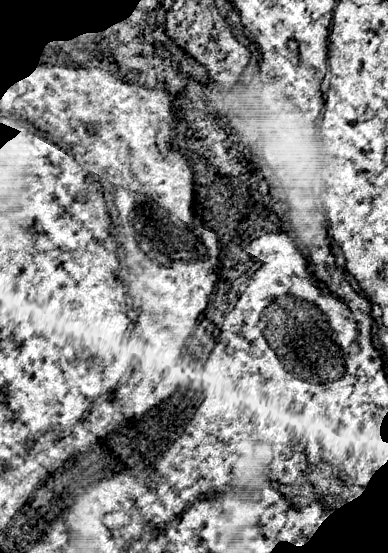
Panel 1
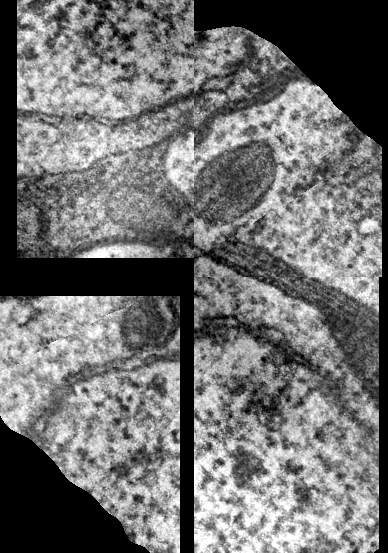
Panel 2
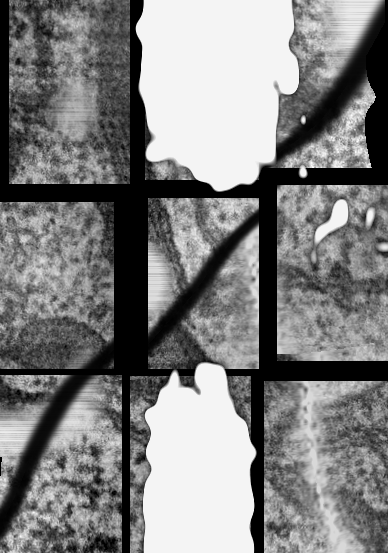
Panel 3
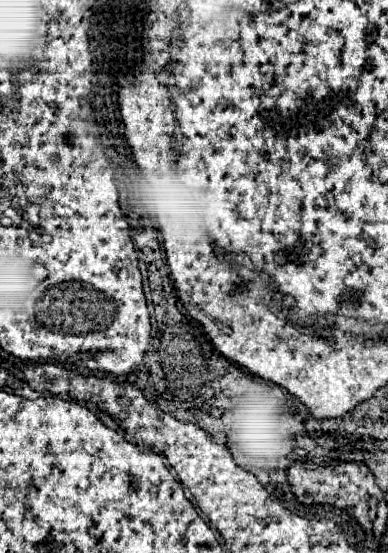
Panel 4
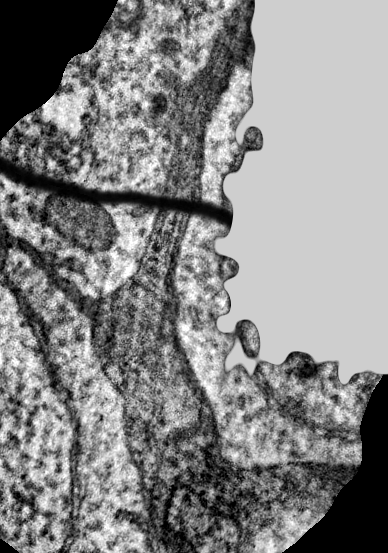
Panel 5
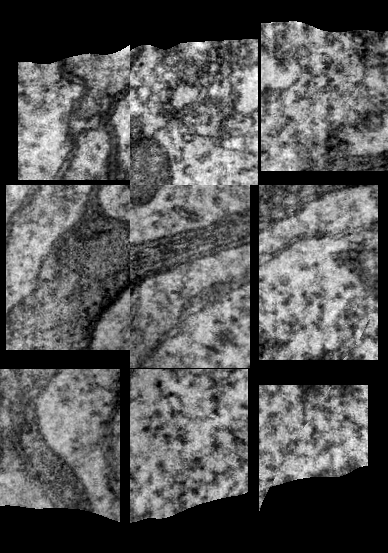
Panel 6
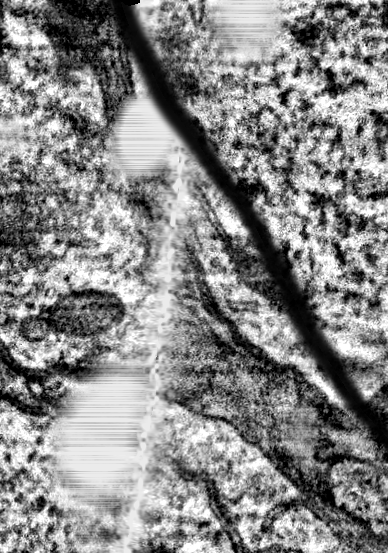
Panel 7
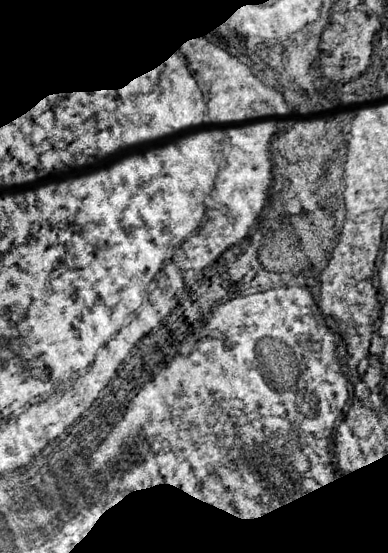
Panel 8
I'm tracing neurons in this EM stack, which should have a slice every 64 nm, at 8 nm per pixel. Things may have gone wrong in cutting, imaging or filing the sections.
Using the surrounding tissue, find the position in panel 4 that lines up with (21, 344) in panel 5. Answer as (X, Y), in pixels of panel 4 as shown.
(88, 438)

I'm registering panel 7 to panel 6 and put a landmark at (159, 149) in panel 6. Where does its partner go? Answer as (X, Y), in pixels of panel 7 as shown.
(61, 301)

